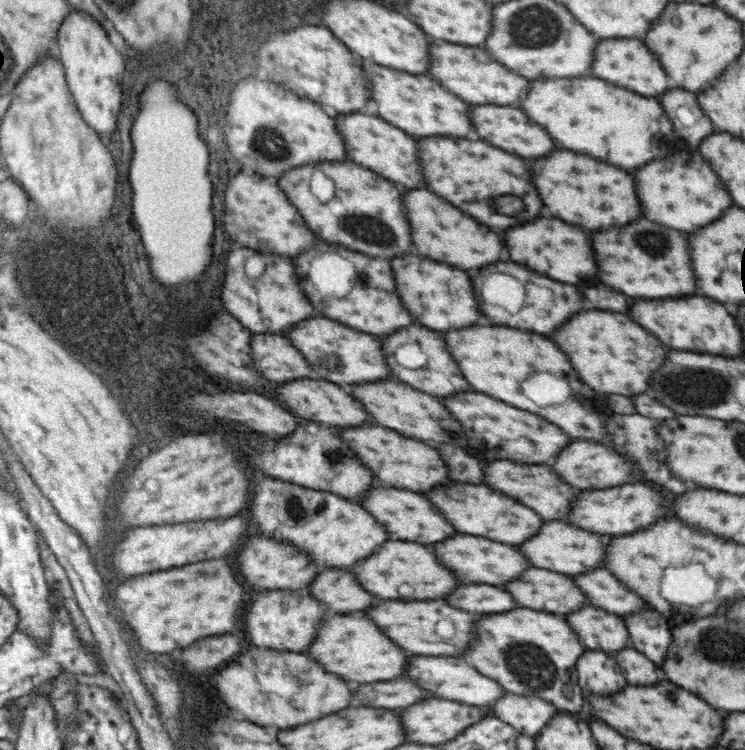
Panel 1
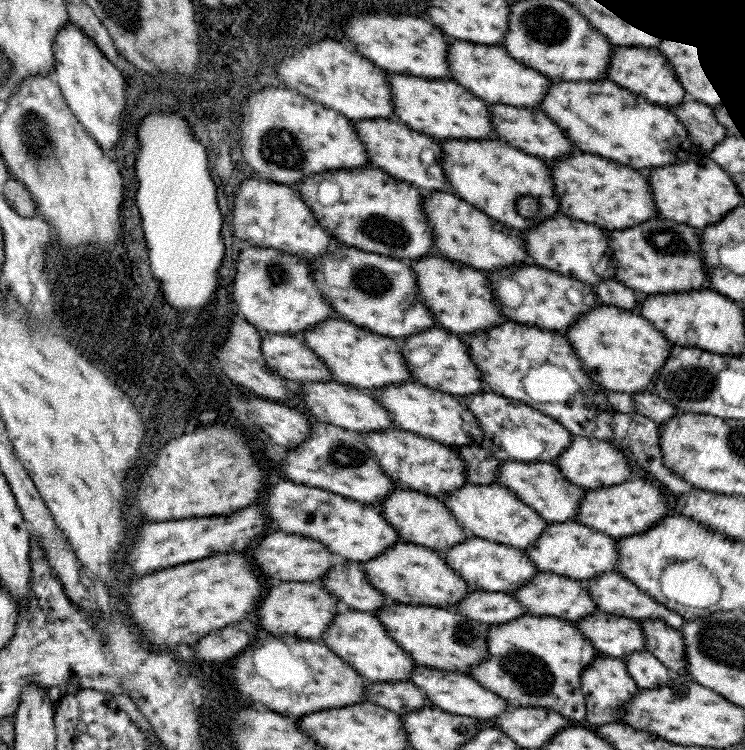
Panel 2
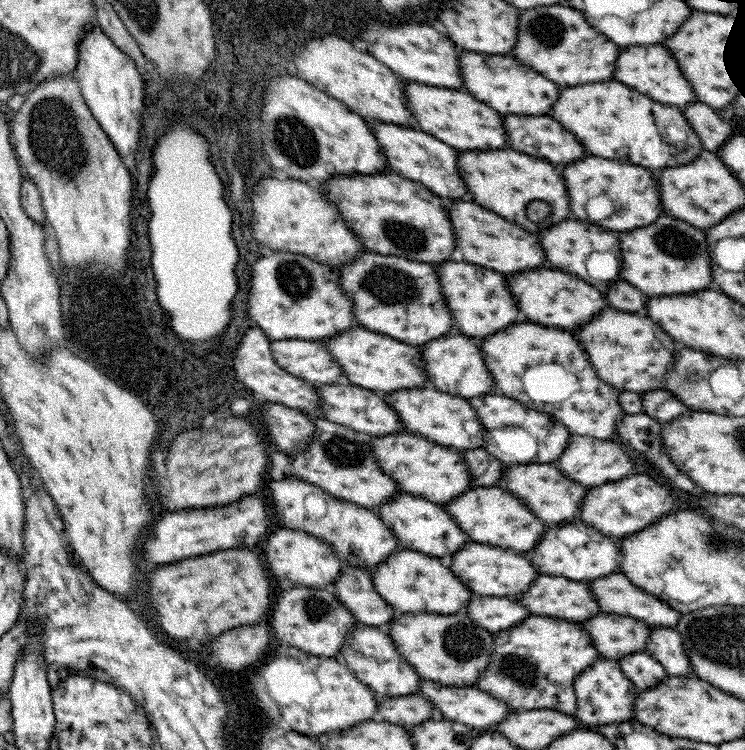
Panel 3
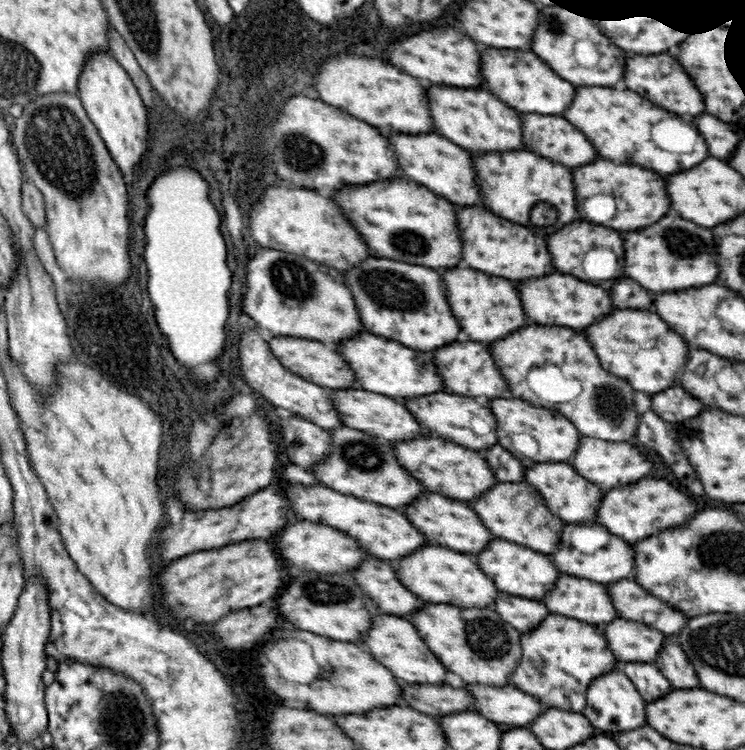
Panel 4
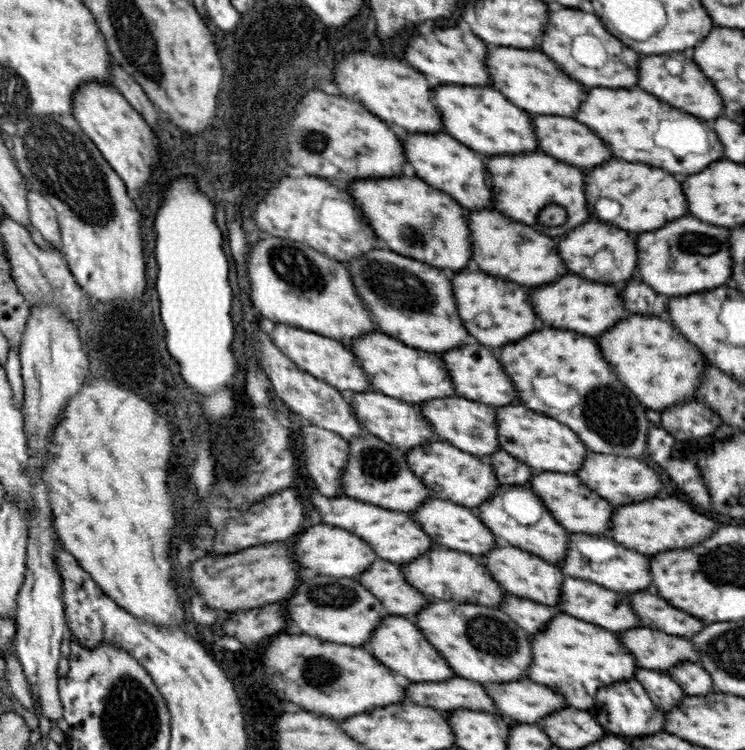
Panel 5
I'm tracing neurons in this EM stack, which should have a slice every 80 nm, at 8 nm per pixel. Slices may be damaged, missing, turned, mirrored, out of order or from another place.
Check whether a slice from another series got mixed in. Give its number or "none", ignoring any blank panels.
none

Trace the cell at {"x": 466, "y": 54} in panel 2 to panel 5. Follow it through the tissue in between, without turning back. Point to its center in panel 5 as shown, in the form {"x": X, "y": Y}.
{"x": 530, "y": 81}

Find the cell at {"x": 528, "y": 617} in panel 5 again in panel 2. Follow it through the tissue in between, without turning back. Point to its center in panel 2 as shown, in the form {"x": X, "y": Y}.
{"x": 492, "y": 609}

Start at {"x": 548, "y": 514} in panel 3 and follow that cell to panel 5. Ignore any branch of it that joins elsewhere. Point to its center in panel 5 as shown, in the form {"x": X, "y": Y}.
{"x": 577, "y": 510}

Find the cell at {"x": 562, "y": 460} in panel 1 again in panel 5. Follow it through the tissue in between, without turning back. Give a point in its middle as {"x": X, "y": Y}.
{"x": 619, "y": 480}

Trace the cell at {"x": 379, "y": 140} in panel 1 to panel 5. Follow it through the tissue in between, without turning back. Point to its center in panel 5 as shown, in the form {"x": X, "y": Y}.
{"x": 440, "y": 161}

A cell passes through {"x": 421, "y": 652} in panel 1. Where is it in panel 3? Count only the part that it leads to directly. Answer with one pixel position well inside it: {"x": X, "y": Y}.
{"x": 450, "y": 651}

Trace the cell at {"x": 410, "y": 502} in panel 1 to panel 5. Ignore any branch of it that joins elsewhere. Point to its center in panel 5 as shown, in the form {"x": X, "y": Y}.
{"x": 448, "y": 525}

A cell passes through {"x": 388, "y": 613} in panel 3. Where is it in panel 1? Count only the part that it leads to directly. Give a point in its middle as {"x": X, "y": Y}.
{"x": 336, "y": 590}

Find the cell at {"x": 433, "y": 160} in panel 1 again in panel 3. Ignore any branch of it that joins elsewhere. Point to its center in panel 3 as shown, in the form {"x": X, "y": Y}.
{"x": 503, "y": 181}

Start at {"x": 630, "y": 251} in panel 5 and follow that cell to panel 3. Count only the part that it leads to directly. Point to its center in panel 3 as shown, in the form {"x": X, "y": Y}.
{"x": 568, "y": 246}

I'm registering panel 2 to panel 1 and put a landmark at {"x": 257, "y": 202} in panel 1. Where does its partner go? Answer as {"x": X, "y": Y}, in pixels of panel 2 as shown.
{"x": 262, "y": 203}

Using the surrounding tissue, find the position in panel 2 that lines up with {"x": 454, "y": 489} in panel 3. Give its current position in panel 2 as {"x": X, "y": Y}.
{"x": 464, "y": 487}

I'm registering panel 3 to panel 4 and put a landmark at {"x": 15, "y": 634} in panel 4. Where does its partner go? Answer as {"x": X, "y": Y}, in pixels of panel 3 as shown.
{"x": 21, "y": 628}

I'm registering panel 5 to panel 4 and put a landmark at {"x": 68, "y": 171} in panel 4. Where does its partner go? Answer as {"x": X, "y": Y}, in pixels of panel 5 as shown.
{"x": 71, "y": 181}

